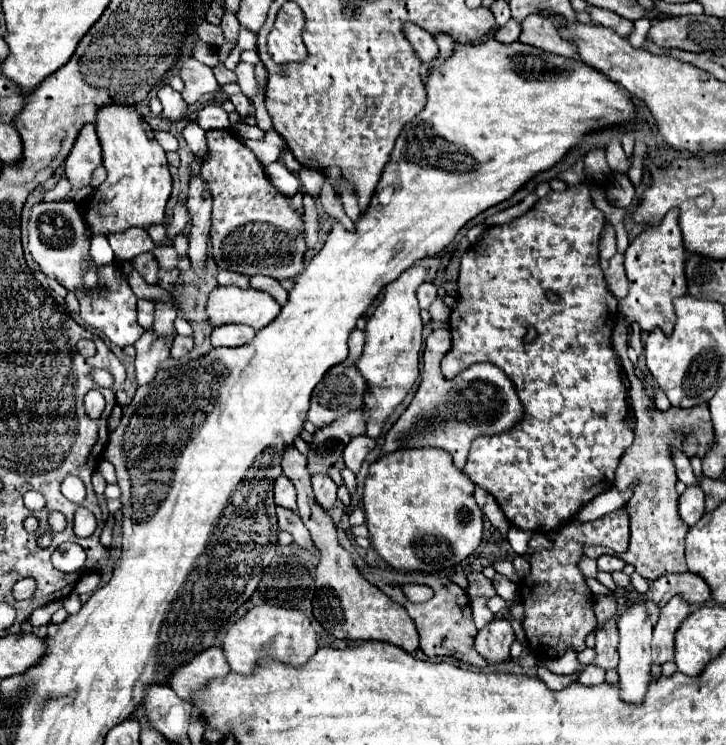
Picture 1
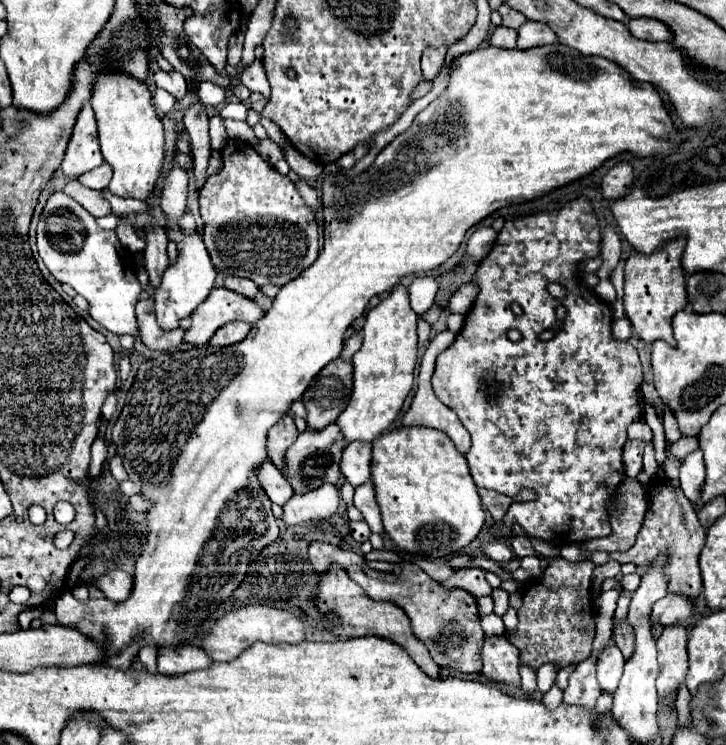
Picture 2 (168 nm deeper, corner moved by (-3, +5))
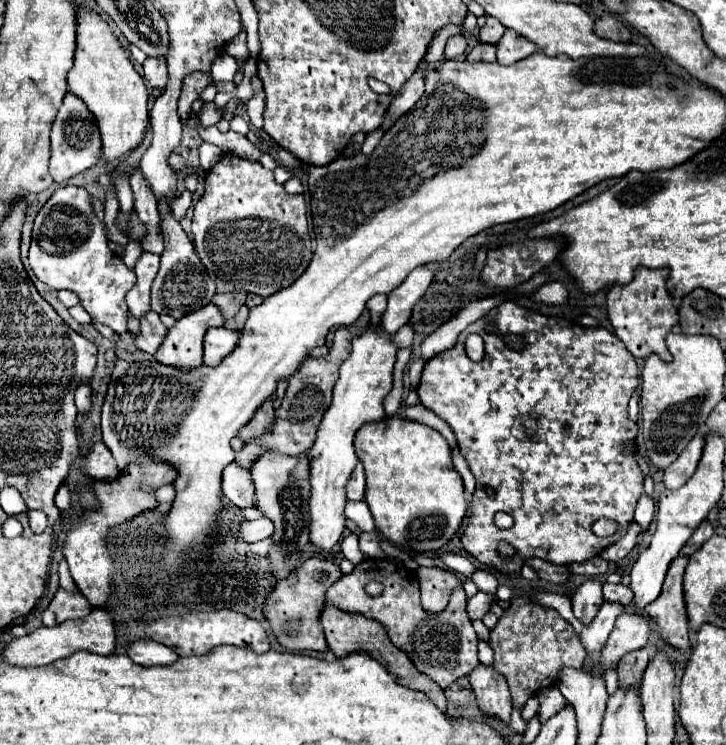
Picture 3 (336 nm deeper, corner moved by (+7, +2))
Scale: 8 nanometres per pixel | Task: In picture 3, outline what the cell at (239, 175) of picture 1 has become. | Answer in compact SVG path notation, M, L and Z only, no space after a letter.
M225 153L205 177L205 191L193 209L193 243L201 263L211 275L229 281L237 291L257 293L261 297L289 287L311 263L311 233L303 197L289 195L283 185L275 183L273 171L267 171L261 163L231 153Z

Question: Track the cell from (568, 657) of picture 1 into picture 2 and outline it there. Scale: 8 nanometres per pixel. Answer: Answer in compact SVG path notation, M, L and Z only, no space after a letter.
M551 664L551 668L539 668L537 672L537 686L539 686L539 694L545 694L553 682L555 682L555 676L557 676L557 668Z

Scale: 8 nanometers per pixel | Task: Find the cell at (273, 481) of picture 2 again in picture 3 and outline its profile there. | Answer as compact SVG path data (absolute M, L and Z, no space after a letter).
M235 461L223 469L223 495L241 509L255 507L251 471L239 467Z

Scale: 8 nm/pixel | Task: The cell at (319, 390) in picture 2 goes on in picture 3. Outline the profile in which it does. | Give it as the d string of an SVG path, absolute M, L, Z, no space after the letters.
M337 329L331 351L327 357L319 359L307 359L301 369L289 379L289 387L285 393L285 399L277 411L277 421L273 425L273 431L269 435L263 435L259 439L253 439L251 443L247 441L245 447L235 455L235 461L241 467L251 467L253 459L257 459L261 453L269 451L279 451L285 455L299 455L303 451L309 451L313 441L315 441L315 431L321 423L323 413L329 409L331 403L331 393L335 387L335 381L339 377L339 365L349 357L351 353L351 339L353 335L347 329Z

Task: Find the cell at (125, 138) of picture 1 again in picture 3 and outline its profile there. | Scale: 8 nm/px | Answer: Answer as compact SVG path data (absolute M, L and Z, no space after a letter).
M79 5L77 15L77 51L75 65L67 75L69 91L77 95L97 119L103 141L103 161L111 163L133 151L149 127L147 97L149 91L141 75L133 69L109 25L91 9Z

